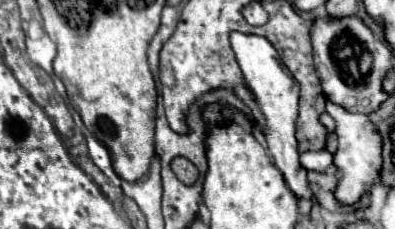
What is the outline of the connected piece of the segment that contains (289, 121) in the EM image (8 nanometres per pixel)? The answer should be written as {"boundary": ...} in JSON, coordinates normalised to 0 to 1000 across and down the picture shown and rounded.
{"boundary":[[[592,140],[582,157],[582,175],[587,175],[587,218],[597,236],[597,262],[613,297],[618,349],[628,358],[633,393],[643,402],[648,463],[653,463],[658,498],[668,507],[663,585],[673,594],[689,716],[714,751],[729,830],[739,830],[739,847],[749,847],[749,865],[785,865],[790,847],[780,830],[775,742],[765,734],[765,716],[754,699],[759,664],[749,638],[749,515],[754,515],[754,410],[759,410],[754,358],[719,297],[699,210],[673,166]]]}

